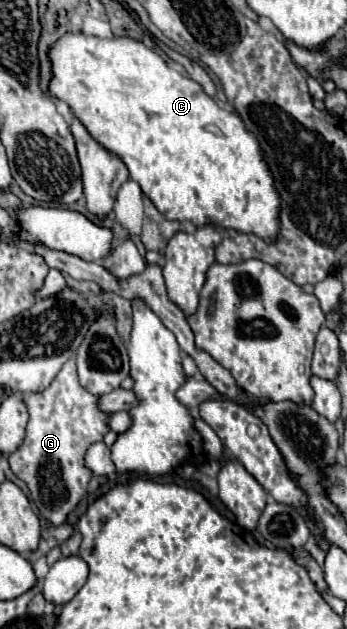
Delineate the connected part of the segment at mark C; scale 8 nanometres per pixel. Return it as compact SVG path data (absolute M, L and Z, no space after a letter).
M64 33L52 43L48 57L52 63L48 93L68 103L92 139L124 161L130 179L142 187L144 195L152 199L164 217L172 217L174 221L188 219L198 227L214 223L240 233L256 233L264 241L276 237L276 229L280 229L280 199L276 197L276 189L272 189L272 173L268 173L256 137L244 129L236 113L220 109L196 81L170 69L160 55L130 37L100 39L84 33Z

